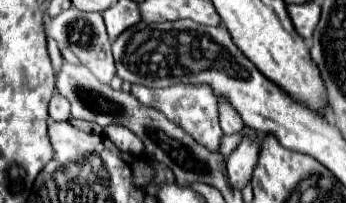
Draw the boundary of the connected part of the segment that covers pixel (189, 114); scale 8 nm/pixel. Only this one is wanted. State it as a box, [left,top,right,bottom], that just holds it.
[130,83,224,151]

